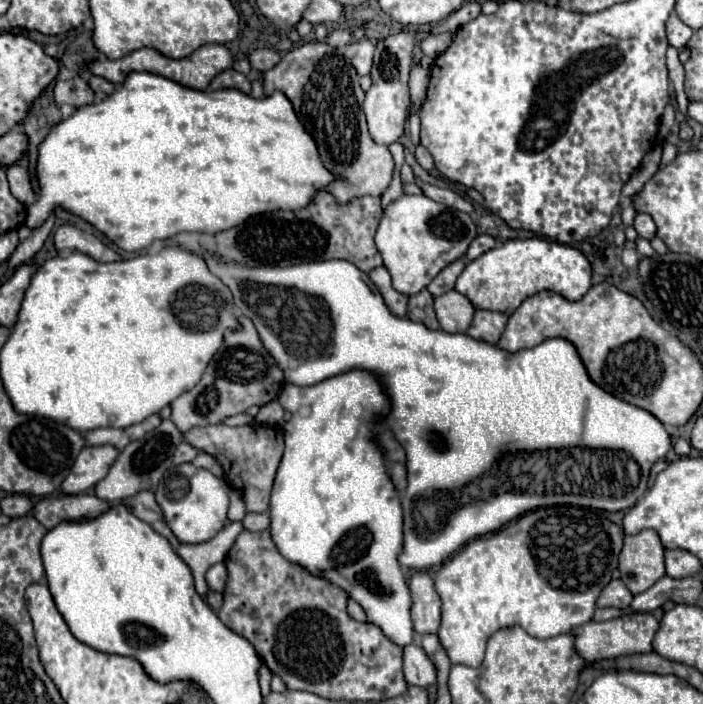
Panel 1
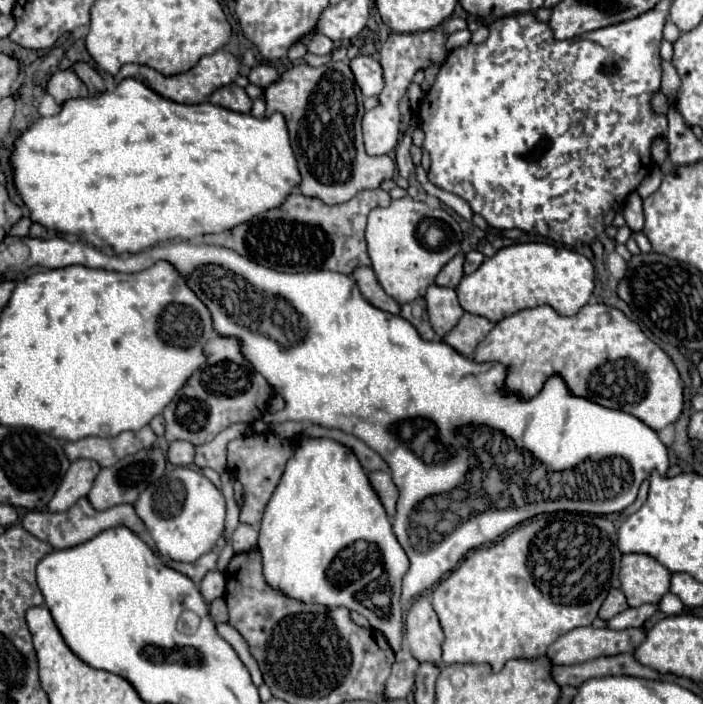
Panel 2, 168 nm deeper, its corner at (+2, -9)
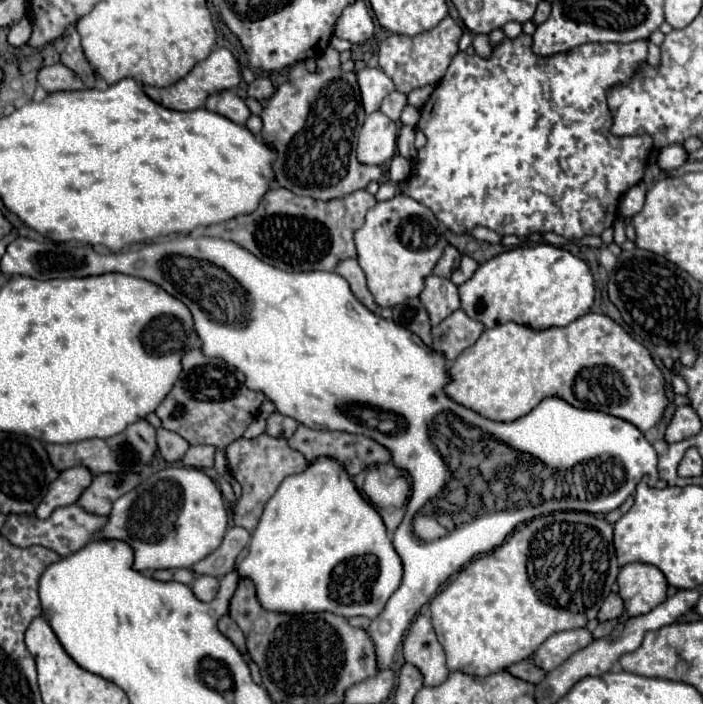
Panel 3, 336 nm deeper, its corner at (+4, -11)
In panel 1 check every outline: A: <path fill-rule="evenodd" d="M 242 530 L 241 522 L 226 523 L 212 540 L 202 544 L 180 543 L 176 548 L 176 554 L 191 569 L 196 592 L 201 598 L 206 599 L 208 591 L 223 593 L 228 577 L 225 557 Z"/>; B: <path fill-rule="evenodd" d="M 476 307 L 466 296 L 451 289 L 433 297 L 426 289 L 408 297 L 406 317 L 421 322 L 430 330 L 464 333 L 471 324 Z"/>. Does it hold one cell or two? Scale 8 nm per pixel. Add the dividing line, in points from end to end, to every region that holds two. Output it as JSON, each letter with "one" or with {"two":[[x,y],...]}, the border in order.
{"A":{"two":[[223,562],[218,561],[214,563],[205,572],[206,586],[209,590]]},"B":{"two":[[434,297],[433,308],[440,328]]}}

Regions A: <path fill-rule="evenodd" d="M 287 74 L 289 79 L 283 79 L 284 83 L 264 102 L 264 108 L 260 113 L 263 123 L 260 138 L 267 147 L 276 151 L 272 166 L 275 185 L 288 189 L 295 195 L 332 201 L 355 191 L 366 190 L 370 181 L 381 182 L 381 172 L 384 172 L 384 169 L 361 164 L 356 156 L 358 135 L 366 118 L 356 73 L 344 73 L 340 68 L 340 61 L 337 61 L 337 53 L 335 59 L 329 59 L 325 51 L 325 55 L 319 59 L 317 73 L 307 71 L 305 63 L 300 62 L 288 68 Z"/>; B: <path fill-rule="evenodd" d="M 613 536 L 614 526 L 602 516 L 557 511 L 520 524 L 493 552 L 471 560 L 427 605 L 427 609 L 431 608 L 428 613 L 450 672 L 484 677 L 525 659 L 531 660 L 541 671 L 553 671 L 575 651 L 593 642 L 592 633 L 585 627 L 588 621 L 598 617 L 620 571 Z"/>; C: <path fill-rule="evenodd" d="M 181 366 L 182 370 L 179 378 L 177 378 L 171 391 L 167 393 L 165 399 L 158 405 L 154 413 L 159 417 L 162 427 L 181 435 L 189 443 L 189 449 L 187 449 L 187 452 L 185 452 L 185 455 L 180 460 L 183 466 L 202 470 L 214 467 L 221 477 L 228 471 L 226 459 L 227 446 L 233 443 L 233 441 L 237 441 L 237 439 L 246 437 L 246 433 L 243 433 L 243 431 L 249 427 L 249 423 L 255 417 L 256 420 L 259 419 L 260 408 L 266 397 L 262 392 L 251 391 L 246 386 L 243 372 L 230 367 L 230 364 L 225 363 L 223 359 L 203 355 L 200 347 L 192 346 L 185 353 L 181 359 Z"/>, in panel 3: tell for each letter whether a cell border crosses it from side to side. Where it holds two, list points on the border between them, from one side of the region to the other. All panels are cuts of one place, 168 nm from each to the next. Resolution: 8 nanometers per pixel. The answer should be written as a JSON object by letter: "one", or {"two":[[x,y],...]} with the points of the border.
{"A":"one","B":{"two":[[584,628],[577,627],[554,632],[528,658]]},"C":{"two":[[190,446],[201,443],[210,444],[215,449],[213,457],[214,466]]}}

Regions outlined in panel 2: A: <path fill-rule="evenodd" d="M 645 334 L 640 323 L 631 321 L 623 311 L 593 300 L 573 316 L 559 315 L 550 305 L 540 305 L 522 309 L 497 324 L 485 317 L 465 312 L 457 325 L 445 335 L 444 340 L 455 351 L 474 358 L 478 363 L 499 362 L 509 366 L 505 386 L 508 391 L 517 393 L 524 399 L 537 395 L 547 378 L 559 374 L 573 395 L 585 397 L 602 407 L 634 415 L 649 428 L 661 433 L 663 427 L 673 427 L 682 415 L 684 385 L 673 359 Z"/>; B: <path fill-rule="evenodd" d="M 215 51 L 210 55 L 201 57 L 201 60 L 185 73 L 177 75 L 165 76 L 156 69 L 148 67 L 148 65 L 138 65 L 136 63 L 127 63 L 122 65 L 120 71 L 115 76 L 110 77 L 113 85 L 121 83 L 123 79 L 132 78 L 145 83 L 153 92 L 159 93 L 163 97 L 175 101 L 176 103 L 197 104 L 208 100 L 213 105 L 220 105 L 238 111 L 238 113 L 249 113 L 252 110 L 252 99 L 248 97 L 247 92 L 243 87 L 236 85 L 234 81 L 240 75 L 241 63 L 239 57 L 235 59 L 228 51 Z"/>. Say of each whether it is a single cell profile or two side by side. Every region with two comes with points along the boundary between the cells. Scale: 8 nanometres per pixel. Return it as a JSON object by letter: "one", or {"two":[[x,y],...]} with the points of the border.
{"A":{"two":[[495,323],[492,329],[478,343],[473,355],[474,357]]},"B":{"two":[[233,82],[217,88],[208,99]]}}

